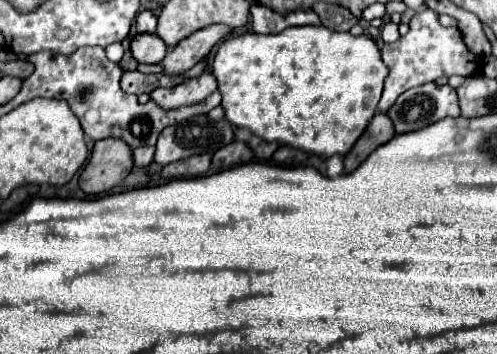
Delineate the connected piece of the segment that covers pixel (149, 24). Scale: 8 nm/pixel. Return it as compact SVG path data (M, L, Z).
M143 11L137 15L137 31L147 31L147 33L155 33L157 27L157 17L151 11Z

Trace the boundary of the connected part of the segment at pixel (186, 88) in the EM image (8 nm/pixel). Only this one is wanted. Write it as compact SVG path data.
M211 71L201 73L195 79L185 79L181 85L175 85L171 89L157 87L151 93L151 99L163 107L163 109L177 109L183 105L195 105L207 99L217 89L217 79L211 75Z

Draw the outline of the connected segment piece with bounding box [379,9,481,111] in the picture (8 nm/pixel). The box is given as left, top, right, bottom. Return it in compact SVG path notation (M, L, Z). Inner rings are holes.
M431 9L419 11L409 23L409 33L403 35L399 41L385 45L381 49L381 55L385 65L389 67L389 77L385 81L383 97L379 101L381 111L387 111L395 103L395 99L411 87L435 81L439 77L471 77L481 69L481 59L465 47L461 31L457 27L443 27L439 23L439 15Z

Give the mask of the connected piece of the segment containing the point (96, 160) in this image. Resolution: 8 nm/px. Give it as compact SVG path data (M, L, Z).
M101 139L95 143L89 163L79 175L79 187L87 195L99 195L119 185L133 167L133 151L123 139Z

